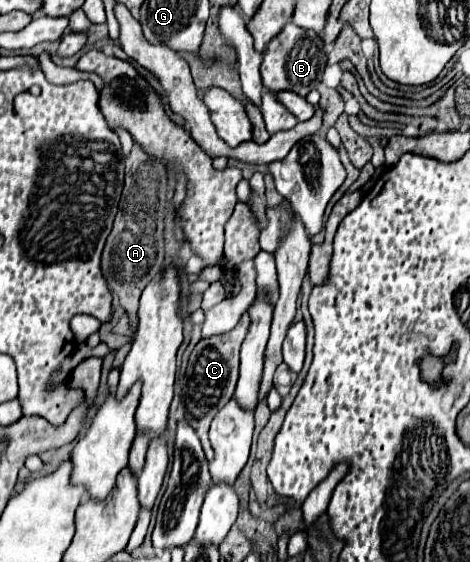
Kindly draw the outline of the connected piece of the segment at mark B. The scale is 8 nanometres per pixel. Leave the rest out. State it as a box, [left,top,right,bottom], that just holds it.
[260,23,326,97]

